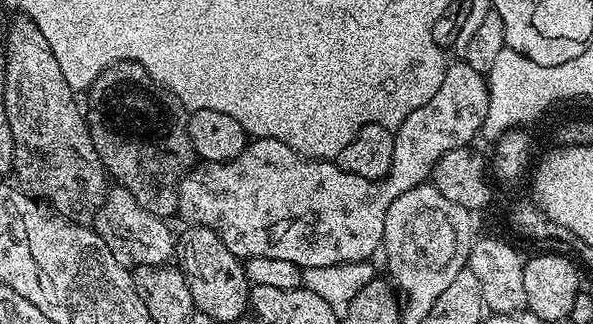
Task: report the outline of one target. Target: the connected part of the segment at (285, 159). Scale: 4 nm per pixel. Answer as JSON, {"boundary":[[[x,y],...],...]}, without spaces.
{"boundary":[[[458,60],[457,63],[446,65],[445,75],[443,76],[443,84],[439,84],[435,96],[431,96],[431,100],[427,100],[427,104],[423,104],[423,108],[415,108],[415,112],[411,112],[411,116],[407,116],[407,120],[401,122],[396,127],[393,135],[393,159],[391,160],[391,168],[386,178],[370,180],[363,176],[355,176],[351,172],[347,172],[343,167],[337,165],[333,160],[322,160],[319,158],[306,158],[304,154],[297,154],[287,144],[283,144],[274,138],[253,138],[246,145],[243,152],[239,152],[239,156],[235,156],[235,160],[230,162],[201,162],[194,165],[193,169],[185,175],[180,186],[177,188],[177,209],[180,217],[186,218],[186,223],[195,226],[206,226],[215,231],[223,240],[223,244],[227,244],[227,248],[231,248],[231,252],[235,252],[235,256],[239,259],[254,258],[255,256],[271,256],[271,260],[291,260],[296,266],[302,268],[323,268],[324,266],[341,266],[344,262],[367,262],[374,256],[373,253],[382,249],[385,233],[383,232],[383,224],[387,216],[387,208],[391,208],[391,204],[399,196],[403,196],[403,192],[411,192],[411,188],[416,186],[424,186],[430,181],[433,169],[440,162],[440,158],[445,156],[452,149],[463,148],[469,146],[473,141],[473,137],[481,134],[481,125],[487,116],[487,100],[489,99],[489,83],[486,75],[480,70],[471,68],[469,63],[464,60]]]}

